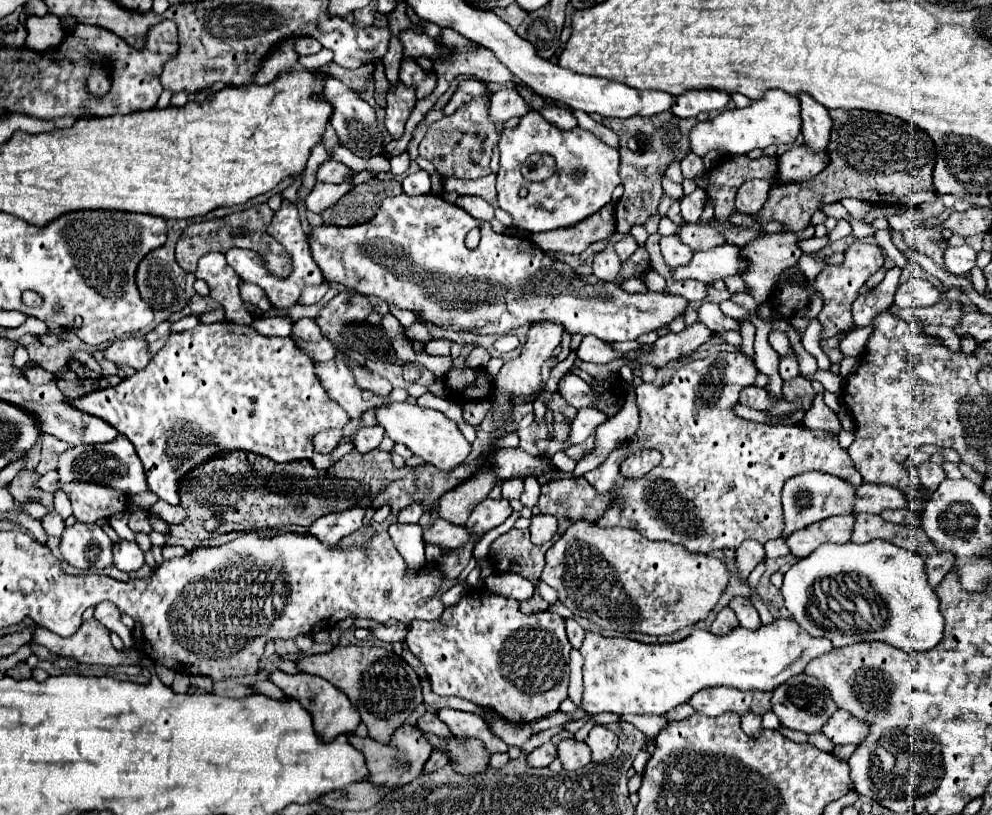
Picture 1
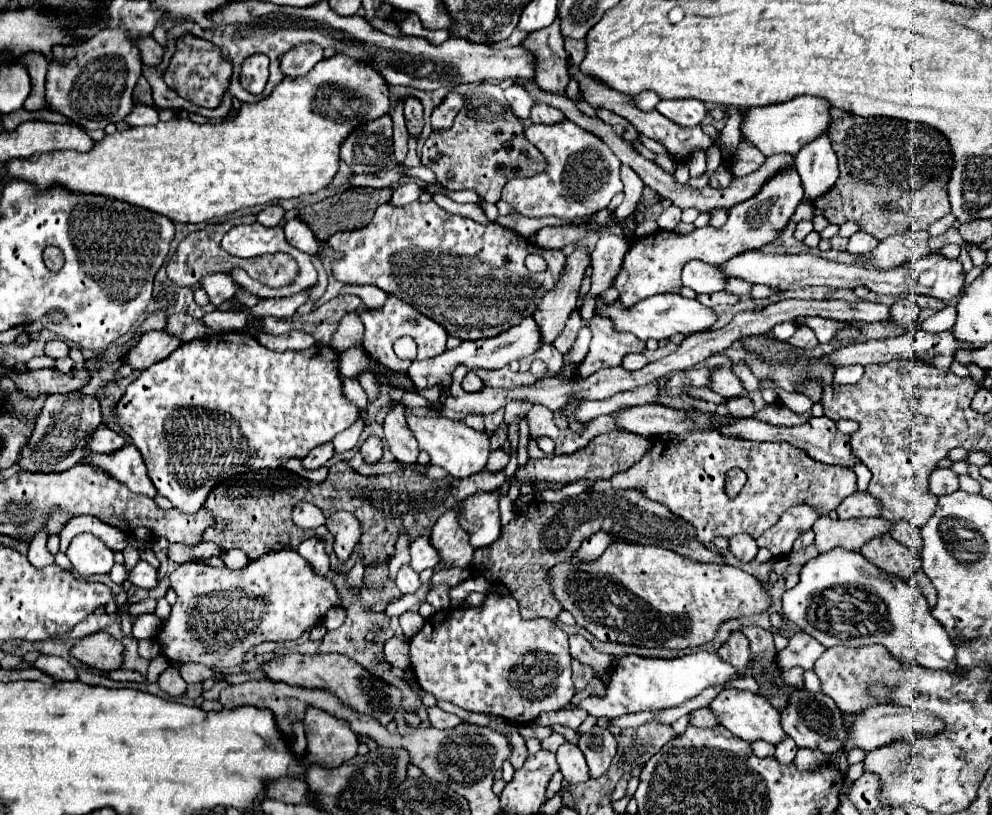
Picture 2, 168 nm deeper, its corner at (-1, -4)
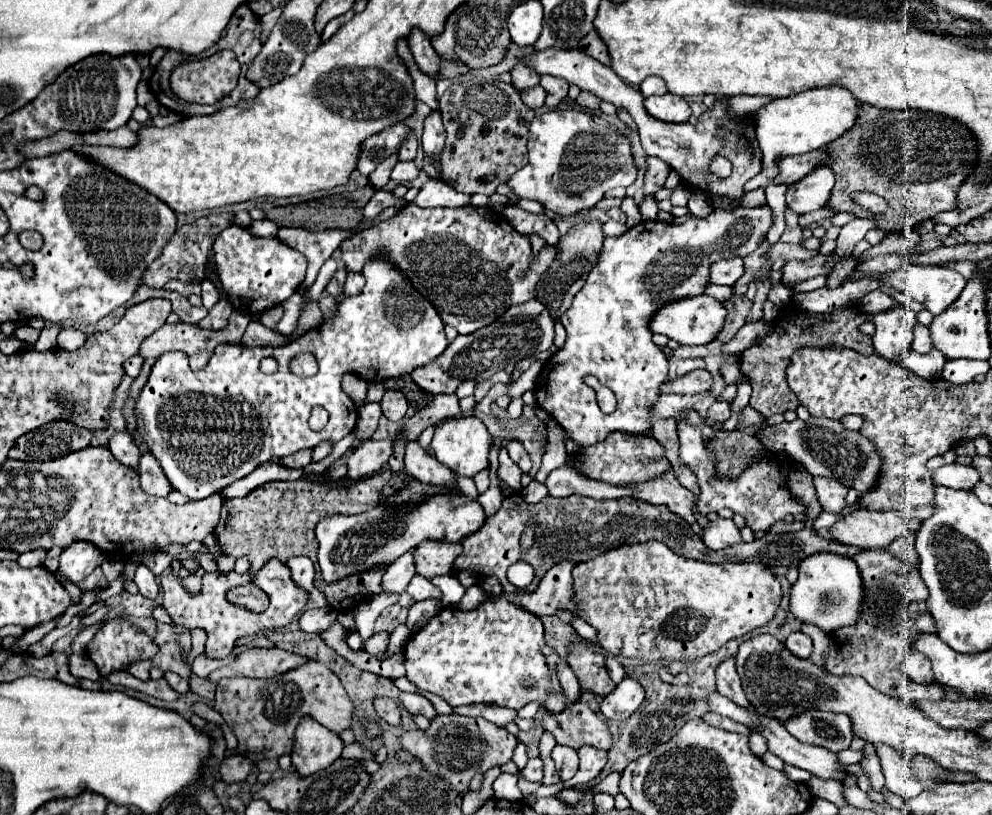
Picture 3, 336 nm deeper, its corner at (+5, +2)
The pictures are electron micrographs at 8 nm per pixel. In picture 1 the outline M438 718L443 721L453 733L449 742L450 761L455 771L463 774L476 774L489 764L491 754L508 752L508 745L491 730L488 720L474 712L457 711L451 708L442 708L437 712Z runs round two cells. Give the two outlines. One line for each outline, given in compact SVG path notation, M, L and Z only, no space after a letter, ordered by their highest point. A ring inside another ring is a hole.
M442 708L437 714L438 718L449 727L453 738L478 739L483 743L488 754L508 752L508 745L493 733L489 721L481 715L451 708Z
M452 737L449 742L449 755L455 771L463 774L476 774L484 770L491 757L485 751L483 743L475 738L461 740Z

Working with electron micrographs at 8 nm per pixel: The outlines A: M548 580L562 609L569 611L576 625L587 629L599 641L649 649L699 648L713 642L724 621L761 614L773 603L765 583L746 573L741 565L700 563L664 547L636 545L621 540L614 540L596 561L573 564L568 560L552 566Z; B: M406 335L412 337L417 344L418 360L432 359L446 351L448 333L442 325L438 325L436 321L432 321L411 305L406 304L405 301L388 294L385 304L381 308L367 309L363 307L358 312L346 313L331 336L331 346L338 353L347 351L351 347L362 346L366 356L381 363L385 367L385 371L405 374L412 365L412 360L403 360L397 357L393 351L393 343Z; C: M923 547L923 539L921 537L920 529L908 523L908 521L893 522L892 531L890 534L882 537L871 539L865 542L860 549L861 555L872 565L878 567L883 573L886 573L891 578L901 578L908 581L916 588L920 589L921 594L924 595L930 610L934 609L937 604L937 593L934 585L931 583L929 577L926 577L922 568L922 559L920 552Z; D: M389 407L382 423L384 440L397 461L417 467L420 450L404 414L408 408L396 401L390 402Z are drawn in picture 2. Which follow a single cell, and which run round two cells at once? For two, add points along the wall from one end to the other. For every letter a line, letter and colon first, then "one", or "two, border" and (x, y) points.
A: one
B: two, border (358, 312), (358, 317), (363, 326), (360, 345)
C: two, border (889, 536), (904, 544), (919, 553)
D: one

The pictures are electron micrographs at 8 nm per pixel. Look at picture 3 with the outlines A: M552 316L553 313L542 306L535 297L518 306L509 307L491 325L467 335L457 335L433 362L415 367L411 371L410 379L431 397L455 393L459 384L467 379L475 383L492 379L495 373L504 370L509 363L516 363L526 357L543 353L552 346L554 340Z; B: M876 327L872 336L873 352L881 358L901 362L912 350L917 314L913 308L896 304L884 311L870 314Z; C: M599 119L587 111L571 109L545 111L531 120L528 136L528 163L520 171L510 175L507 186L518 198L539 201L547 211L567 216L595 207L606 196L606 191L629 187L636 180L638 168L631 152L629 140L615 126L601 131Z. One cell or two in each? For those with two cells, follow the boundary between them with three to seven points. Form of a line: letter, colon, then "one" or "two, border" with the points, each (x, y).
A: one
B: one
C: one

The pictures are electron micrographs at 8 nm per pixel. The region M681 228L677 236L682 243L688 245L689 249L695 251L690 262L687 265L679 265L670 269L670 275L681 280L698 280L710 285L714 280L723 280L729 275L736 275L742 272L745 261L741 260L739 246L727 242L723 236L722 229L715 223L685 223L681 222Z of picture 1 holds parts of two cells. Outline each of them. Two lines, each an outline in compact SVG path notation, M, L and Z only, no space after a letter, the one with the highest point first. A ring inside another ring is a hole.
M681 222L677 236L682 243L688 245L692 251L700 252L721 246L726 240L722 229L715 223L685 223Z
M725 241L719 247L695 252L687 265L671 268L670 275L676 281L698 280L710 285L714 280L741 273L744 266L739 246Z

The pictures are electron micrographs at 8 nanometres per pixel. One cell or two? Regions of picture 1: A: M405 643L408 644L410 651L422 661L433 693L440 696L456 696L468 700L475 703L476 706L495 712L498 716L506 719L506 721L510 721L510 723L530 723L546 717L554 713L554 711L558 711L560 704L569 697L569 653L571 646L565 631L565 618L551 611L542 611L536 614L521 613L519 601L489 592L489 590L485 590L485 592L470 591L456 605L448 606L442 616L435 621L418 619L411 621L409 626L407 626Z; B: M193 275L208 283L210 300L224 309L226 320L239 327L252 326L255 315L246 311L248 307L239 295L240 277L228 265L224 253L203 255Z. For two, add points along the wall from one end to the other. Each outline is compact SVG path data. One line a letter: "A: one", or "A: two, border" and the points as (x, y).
A: one
B: one

